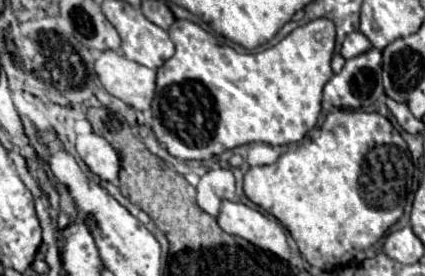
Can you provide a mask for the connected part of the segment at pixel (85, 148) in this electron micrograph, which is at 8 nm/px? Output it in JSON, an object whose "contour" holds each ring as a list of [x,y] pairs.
{"contour":[[[86,134],[78,136],[76,140],[78,156],[86,162],[92,174],[96,174],[102,180],[108,180],[112,184],[118,182],[118,170],[120,170],[120,158],[116,150],[98,134]]]}

